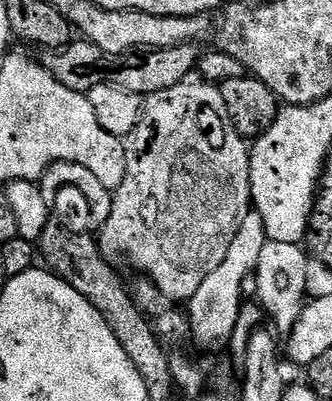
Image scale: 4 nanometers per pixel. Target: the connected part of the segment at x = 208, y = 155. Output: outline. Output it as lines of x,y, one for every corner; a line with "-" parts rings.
186,80
180,82
175,88
167,88
163,92
155,92
144,99
141,107
141,118
137,126
129,133
129,137
124,139
125,144
125,175
123,184
119,184
117,190
112,191
113,203
111,204
111,216
101,226
99,231
99,245
101,253
110,260
126,258
135,269
141,274
146,274
153,281
153,286
169,302
188,303
195,292
199,292
199,284
227,260
227,252
231,249
231,244
235,240
235,235
239,233
239,228
243,224
244,218
251,213
251,176
249,175
249,151
246,139
239,136
239,132
231,124
227,116
227,108
223,108
223,96
216,85
204,80

